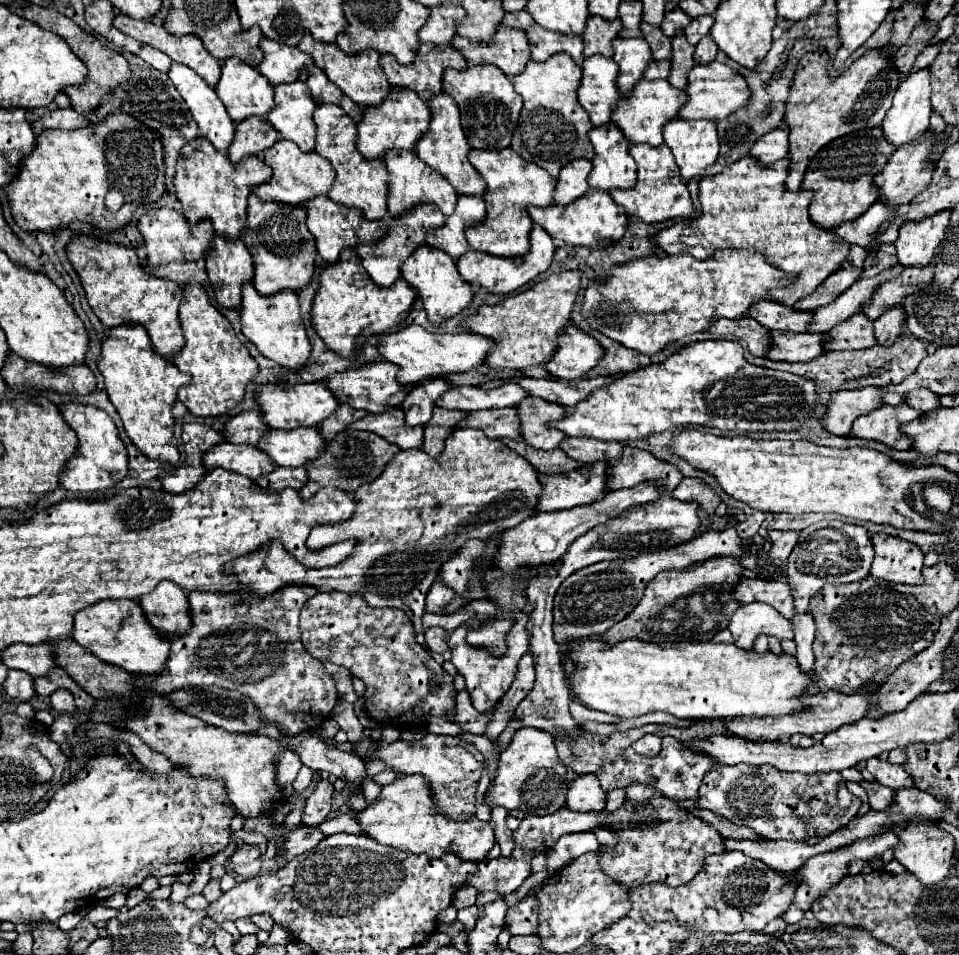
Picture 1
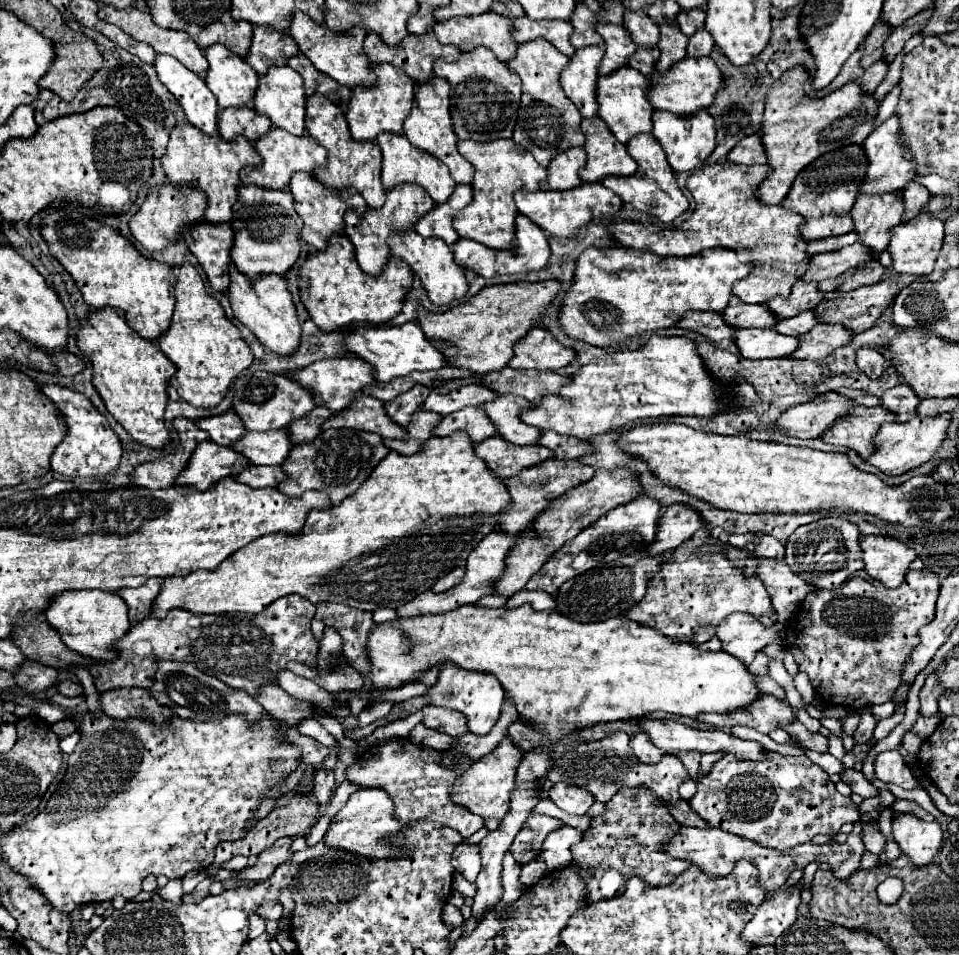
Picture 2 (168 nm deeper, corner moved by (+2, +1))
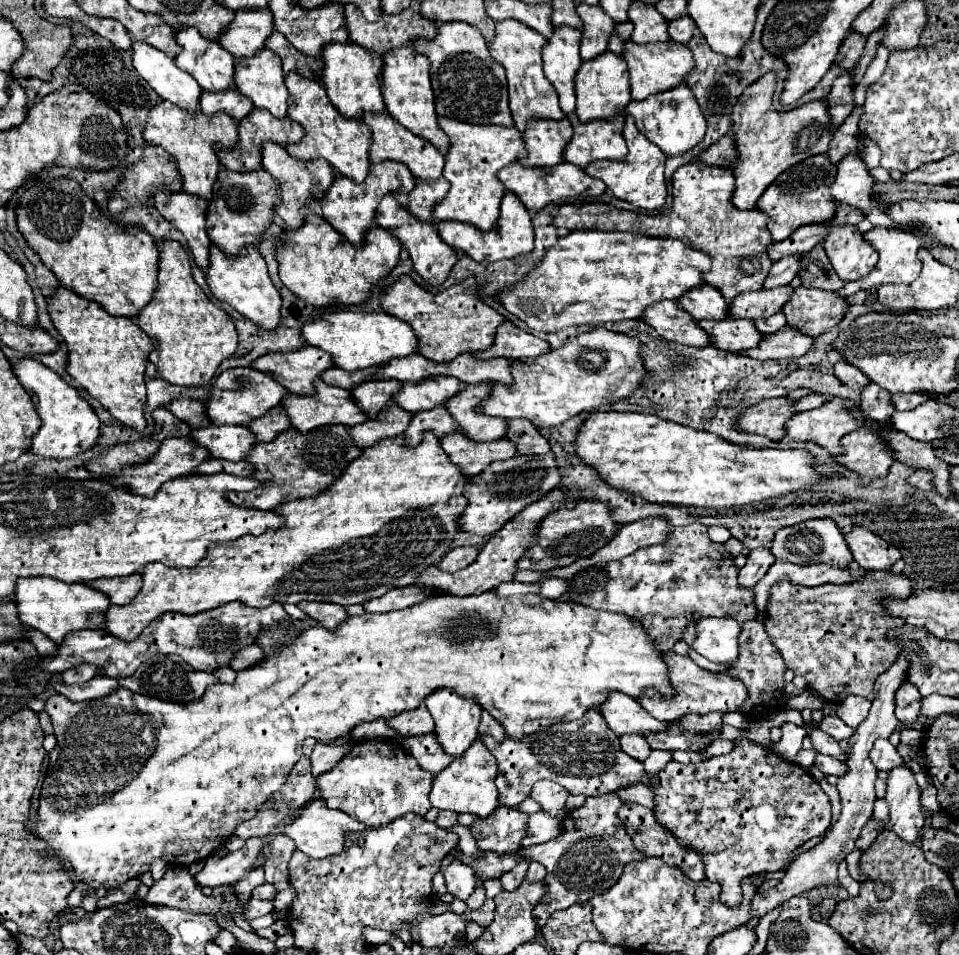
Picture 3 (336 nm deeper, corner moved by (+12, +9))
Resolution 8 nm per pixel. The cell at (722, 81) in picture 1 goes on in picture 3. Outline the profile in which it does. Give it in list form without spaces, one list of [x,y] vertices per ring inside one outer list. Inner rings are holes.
[[[633,41],[625,43],[625,57],[629,65],[631,77],[631,97],[647,99],[649,95],[657,95],[669,91],[683,83],[683,77],[693,69],[693,53],[687,45],[669,41],[669,45],[637,45]]]

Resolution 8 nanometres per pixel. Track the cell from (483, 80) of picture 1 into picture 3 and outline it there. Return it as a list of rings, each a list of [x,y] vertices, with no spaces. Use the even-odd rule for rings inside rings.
[[[461,21],[439,27],[435,41],[413,41],[417,53],[431,61],[431,83],[435,91],[435,107],[439,117],[457,119],[471,125],[511,127],[513,119],[507,105],[507,77],[487,47],[481,33]]]

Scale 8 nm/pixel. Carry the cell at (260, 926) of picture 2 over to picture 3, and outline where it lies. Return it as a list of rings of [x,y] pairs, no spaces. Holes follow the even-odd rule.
[[[251,899],[247,909],[245,909],[245,919],[251,921],[255,917],[261,917],[261,915],[267,915],[273,911],[273,901],[259,901],[259,899]]]

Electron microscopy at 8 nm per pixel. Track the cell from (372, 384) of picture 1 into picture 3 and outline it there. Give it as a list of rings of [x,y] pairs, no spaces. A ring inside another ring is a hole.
[[[303,347],[291,353],[271,353],[253,363],[255,369],[269,373],[295,395],[315,395],[315,381],[323,371],[335,367],[331,355],[317,347]]]

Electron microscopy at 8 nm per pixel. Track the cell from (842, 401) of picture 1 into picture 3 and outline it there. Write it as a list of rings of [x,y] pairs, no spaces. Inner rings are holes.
[[[775,397],[743,411],[739,415],[739,427],[741,431],[759,433],[779,441],[785,437],[785,425],[793,415],[797,415],[795,401],[789,397]]]

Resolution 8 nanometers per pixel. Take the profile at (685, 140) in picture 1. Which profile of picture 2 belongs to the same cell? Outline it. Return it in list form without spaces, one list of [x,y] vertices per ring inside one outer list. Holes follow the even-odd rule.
[[[703,109],[697,113],[691,113],[691,115],[675,115],[675,113],[667,113],[667,111],[655,111],[651,135],[663,147],[667,161],[675,173],[693,171],[697,167],[701,167],[715,149],[715,121]]]

